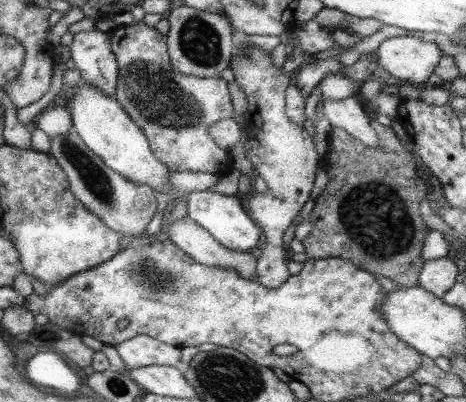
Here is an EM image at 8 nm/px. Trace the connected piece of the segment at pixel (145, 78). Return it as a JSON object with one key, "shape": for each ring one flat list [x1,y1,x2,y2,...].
{"shape":[[142,20,129,26,118,27,111,34,111,48,117,60,118,83,114,98,128,112,132,121,140,127,142,134,158,161,172,171,197,171,223,175,232,169,233,159,229,151,216,145,208,136,208,129,212,124,234,115,228,82,220,75,211,78,186,75,172,68,168,53,167,35,149,27]]}

